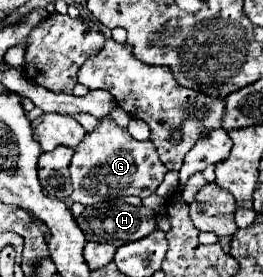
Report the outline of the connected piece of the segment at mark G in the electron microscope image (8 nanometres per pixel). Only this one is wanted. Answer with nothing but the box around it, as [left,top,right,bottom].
[70,117,166,205]

